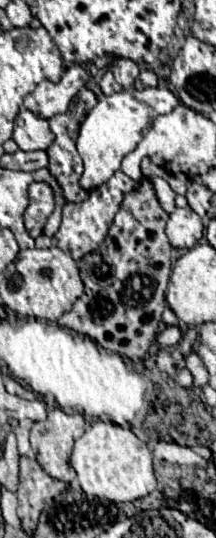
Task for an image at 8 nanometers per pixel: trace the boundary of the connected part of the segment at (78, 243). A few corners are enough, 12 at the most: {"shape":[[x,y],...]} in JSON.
{"shape":[[116,171],[82,203],[66,203],[52,243],[76,261],[106,237],[138,183]]}

